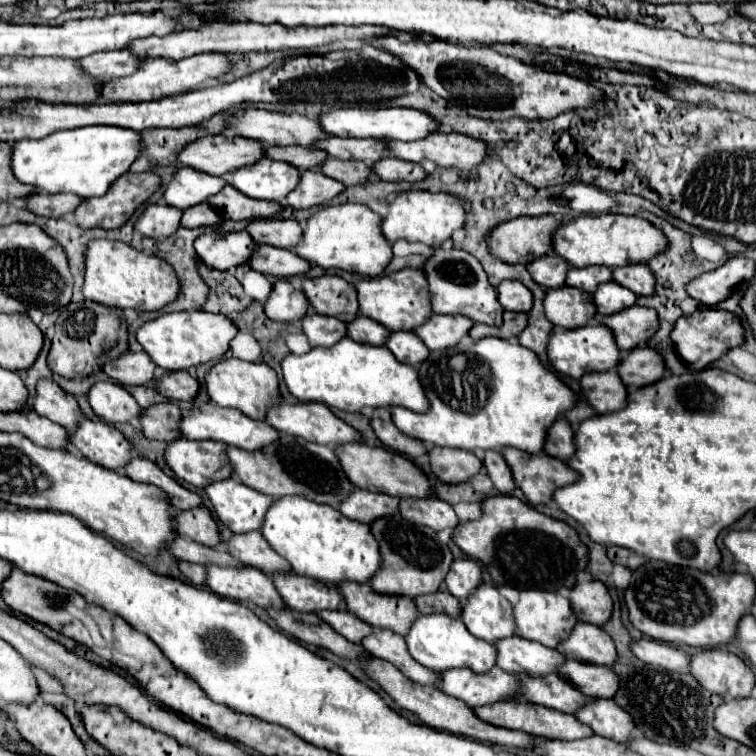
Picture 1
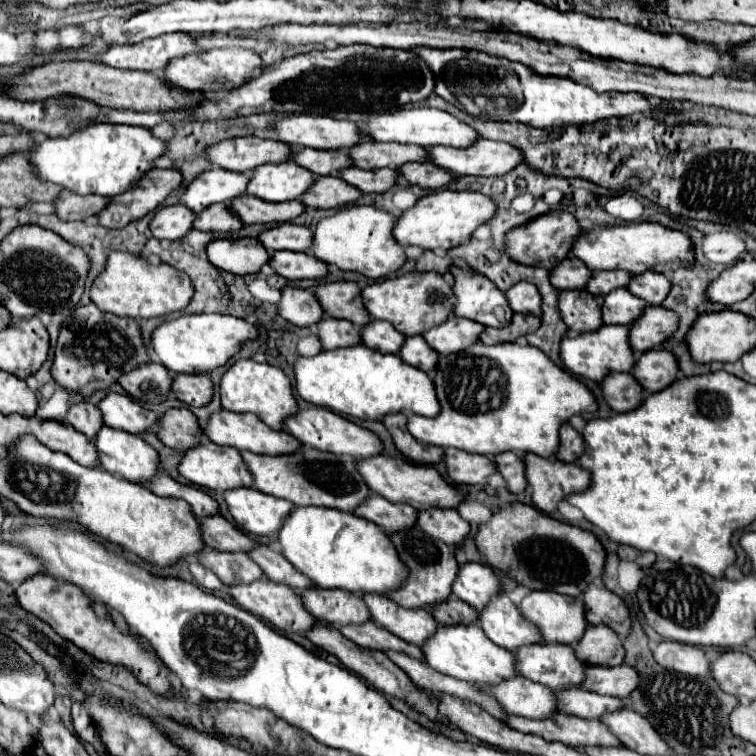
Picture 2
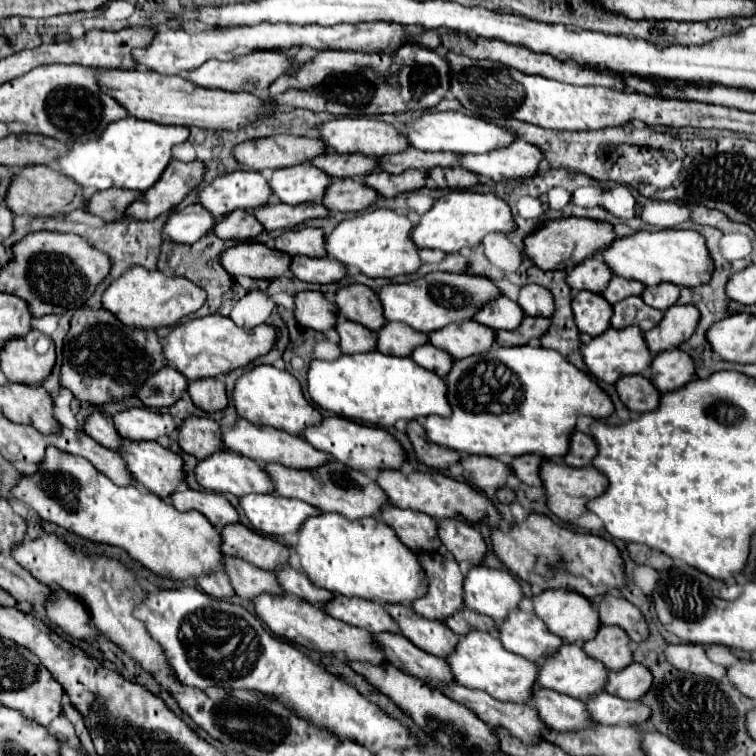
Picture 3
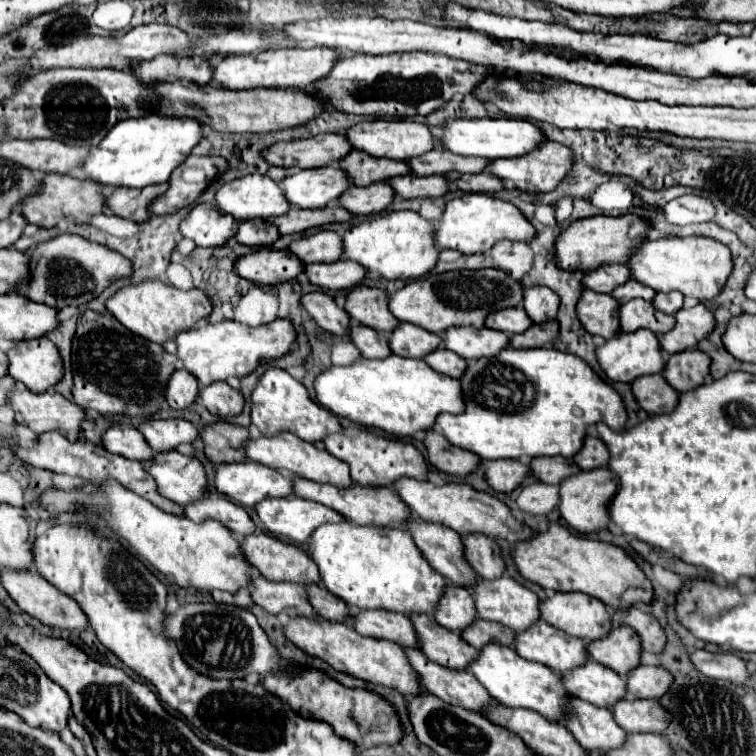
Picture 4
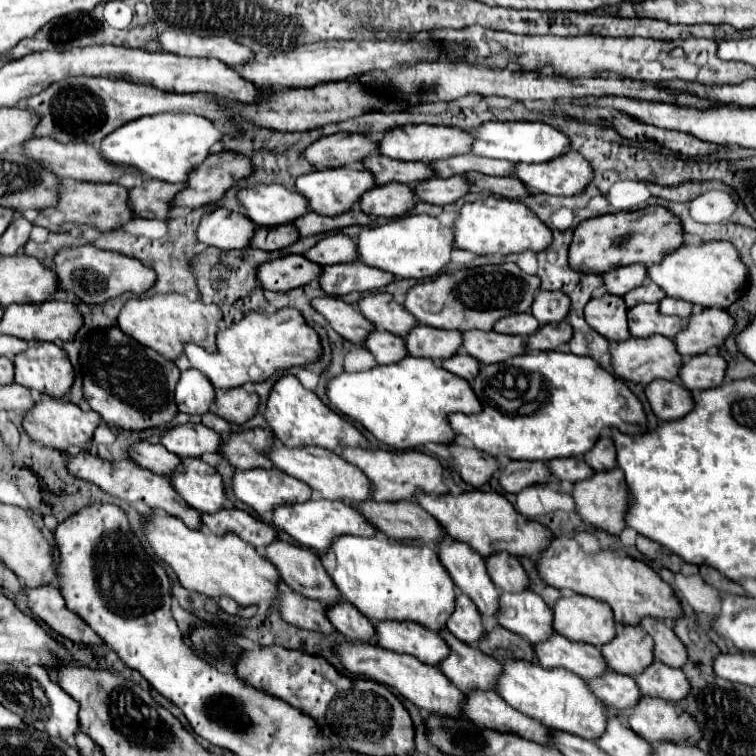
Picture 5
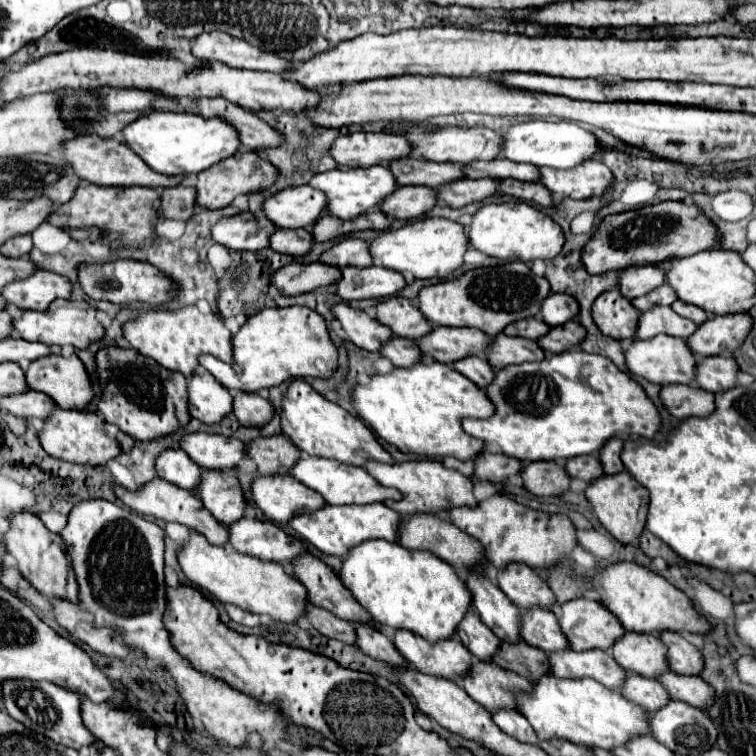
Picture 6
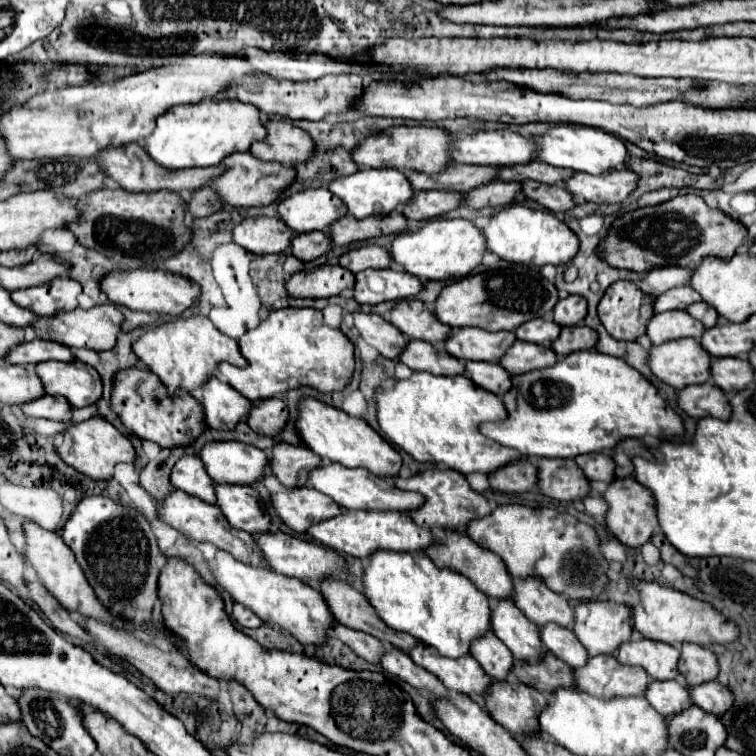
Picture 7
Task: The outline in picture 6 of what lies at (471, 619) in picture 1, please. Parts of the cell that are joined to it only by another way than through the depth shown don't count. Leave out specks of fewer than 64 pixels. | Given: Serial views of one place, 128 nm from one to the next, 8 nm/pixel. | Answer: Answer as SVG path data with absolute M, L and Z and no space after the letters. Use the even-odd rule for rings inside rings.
M604 650L554 652L550 654L550 664L552 674L558 678L594 678L612 690L620 690L626 676L626 670Z

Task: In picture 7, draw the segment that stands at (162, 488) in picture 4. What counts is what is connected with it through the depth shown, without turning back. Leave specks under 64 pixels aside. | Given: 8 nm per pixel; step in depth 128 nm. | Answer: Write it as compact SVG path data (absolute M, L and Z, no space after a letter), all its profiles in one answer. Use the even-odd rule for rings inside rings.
M218 484L216 486L218 506L228 522L248 534L270 532L270 514L260 506L260 496L252 486L240 484Z

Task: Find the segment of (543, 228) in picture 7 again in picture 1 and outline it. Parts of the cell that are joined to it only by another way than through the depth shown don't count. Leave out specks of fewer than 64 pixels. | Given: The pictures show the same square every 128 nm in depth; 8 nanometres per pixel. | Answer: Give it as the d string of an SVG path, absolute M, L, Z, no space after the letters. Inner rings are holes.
M402 192L394 202L388 206L388 214L382 222L382 232L388 242L408 240L408 242L422 242L432 248L442 246L442 242L452 238L452 232L462 228L466 222L466 208L464 200L452 194L432 194L432 192Z

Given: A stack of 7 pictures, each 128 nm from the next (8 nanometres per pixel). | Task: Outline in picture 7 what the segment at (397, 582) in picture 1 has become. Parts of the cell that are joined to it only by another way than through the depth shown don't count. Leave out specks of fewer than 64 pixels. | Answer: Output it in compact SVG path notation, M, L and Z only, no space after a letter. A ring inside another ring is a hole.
M488 632L480 640L474 640L470 654L480 662L488 676L492 676L494 680L508 680L514 658L512 652L508 652L508 648L502 644L502 640L498 640L492 632Z

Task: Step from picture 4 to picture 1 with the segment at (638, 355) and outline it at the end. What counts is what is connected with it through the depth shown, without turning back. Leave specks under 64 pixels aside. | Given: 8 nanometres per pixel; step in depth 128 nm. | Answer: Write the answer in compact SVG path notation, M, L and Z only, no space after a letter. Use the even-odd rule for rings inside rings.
M594 324L594 326L576 328L576 330L562 330L562 328L554 330L548 342L548 358L556 372L580 380L584 374L614 370L620 364L622 356L620 356L620 350L616 348L612 330L604 328L604 324Z

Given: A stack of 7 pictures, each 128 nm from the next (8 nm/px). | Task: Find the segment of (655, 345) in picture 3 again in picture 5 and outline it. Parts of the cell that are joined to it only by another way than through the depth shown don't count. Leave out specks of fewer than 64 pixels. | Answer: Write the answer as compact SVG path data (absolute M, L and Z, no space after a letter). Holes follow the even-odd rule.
M708 308L696 312L688 318L688 328L674 338L676 348L684 358L704 354L710 348L720 348L720 344L724 344L724 340L732 334L734 324L736 322L726 314L726 310Z

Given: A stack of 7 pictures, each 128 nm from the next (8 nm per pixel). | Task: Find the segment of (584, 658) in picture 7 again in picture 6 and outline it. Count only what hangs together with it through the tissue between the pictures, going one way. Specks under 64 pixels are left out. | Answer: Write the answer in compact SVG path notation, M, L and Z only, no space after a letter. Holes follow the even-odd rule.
M544 608L526 610L522 616L522 638L524 642L542 648L544 652L558 652L570 648L568 638L560 630L558 618Z

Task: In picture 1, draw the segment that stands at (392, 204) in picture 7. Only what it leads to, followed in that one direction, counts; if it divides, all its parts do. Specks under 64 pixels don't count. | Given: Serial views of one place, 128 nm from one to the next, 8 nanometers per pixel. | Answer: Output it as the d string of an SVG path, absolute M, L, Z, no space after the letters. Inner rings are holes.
M262 158L252 166L232 172L230 184L250 198L282 202L300 182L296 166Z

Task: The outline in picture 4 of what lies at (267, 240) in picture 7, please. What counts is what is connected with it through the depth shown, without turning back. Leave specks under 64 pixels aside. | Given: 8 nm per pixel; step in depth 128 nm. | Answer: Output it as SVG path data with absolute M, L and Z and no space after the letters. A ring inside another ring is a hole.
M198 204L192 208L188 218L180 224L180 232L184 238L196 242L196 246L220 246L226 240L234 238L236 226L240 222L234 216L228 216L216 210L210 204Z

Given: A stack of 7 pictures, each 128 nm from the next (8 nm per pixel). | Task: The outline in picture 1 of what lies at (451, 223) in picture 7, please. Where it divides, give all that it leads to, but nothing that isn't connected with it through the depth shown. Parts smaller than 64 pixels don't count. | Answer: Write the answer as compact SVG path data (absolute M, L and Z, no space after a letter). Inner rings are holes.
M338 204L338 206L322 208L320 212L316 212L308 220L308 226L304 230L304 238L294 248L294 252L298 256L302 256L304 260L308 260L310 264L316 264L316 266L322 266L322 268L340 268L340 270L356 272L356 274L370 276L370 278L380 276L394 256L392 244L388 240L384 240L384 234L380 232L380 214L372 212L366 204Z

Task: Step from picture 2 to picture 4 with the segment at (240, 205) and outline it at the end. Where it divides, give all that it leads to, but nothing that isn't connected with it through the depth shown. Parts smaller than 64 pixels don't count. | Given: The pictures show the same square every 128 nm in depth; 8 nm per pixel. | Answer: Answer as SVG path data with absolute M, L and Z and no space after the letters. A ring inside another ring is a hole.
M334 204L334 206L318 208L318 210L290 208L288 214L278 216L278 218L270 218L268 222L274 222L282 234L296 234L296 232L304 232L308 228L330 224L330 222L348 222L352 218L354 218L354 214L350 214L340 204Z

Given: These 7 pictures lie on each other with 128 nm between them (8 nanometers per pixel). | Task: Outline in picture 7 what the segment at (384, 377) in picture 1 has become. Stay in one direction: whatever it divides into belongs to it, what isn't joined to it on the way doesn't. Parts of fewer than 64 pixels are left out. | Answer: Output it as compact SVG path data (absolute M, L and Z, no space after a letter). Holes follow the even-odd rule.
M414 372L408 380L398 380L394 390L380 390L376 402L378 424L386 438L418 462L446 464L466 476L472 472L496 472L500 464L512 464L512 460L522 458L516 450L480 434L478 426L482 422L504 420L504 402L496 394L472 384L466 376Z

